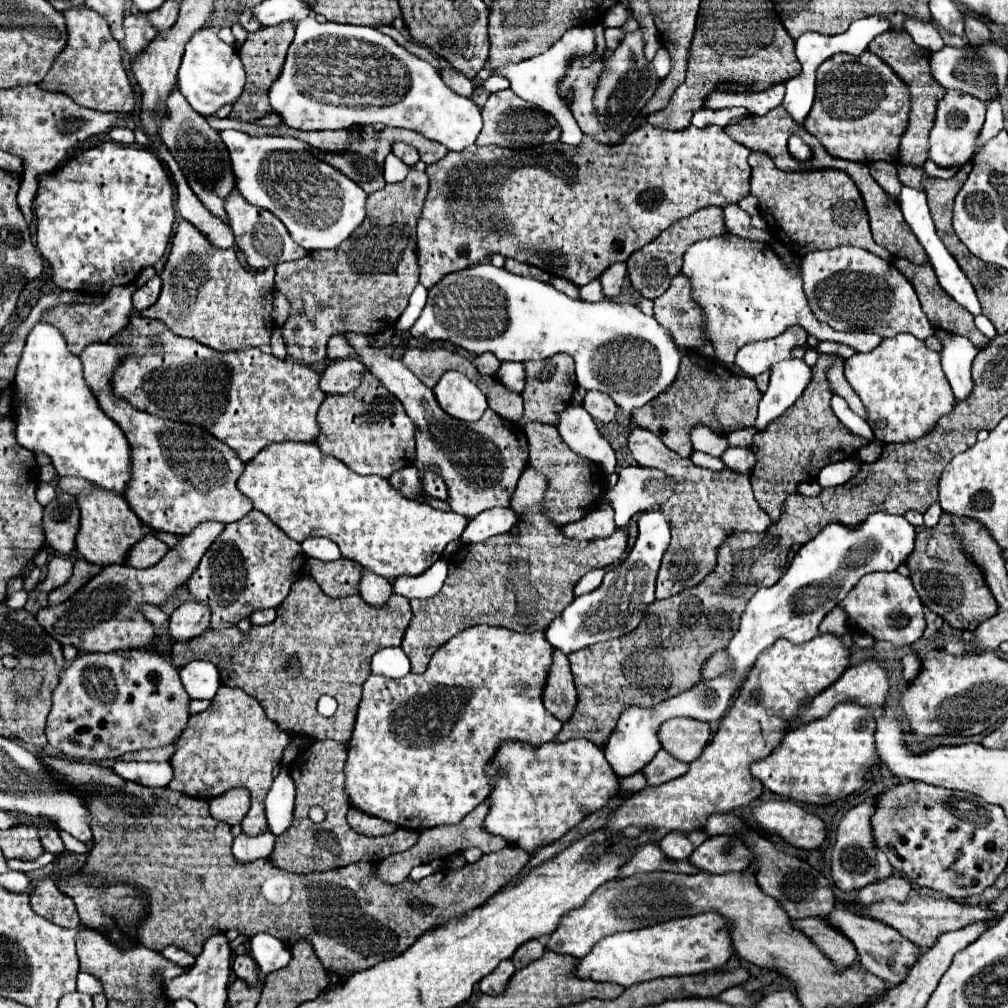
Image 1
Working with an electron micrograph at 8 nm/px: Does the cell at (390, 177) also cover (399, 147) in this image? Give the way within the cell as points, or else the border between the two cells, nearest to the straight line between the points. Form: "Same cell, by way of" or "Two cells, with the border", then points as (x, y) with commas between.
Two cells, with the border (391, 153), (395, 154), (400, 160), (402, 160), (402, 162), (404, 162), (404, 164), (407, 164), (411, 167)

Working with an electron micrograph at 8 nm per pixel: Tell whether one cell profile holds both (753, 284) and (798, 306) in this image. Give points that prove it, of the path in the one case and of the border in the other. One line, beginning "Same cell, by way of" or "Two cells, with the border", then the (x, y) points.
Same cell, by way of (777, 292)

